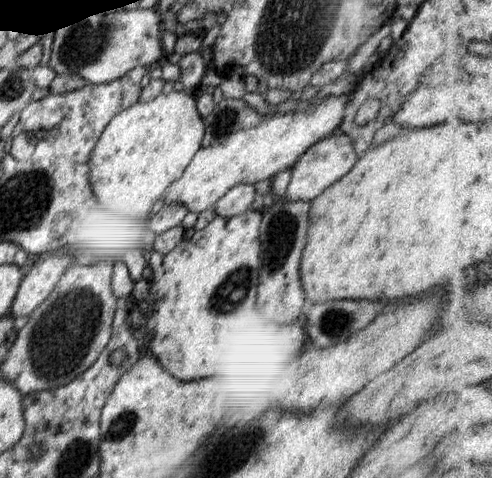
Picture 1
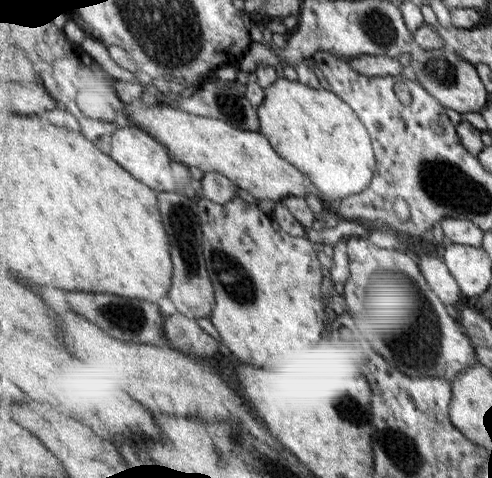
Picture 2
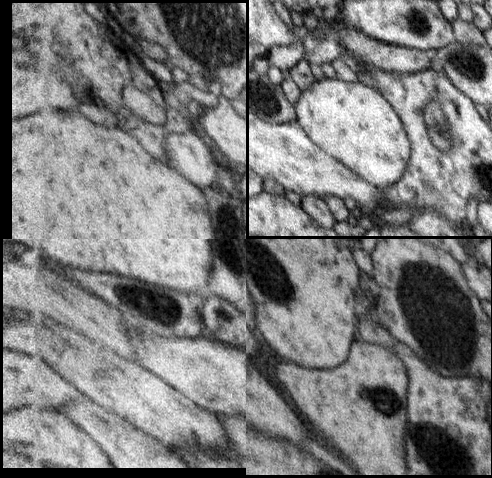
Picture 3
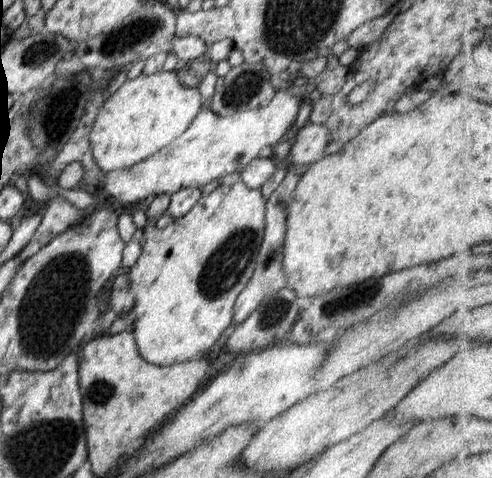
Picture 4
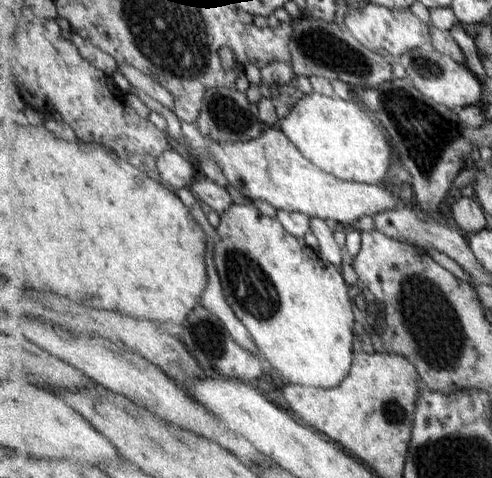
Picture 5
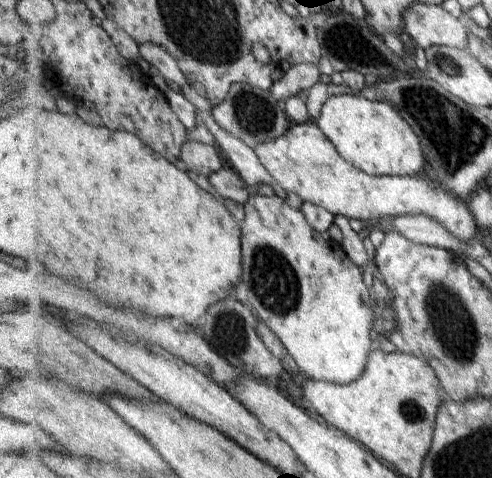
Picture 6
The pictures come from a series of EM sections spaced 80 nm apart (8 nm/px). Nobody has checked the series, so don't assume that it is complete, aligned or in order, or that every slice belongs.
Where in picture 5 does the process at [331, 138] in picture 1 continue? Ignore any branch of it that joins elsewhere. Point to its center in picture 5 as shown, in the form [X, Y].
[177, 172]

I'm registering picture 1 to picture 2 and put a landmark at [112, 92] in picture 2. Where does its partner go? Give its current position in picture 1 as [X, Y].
[343, 102]

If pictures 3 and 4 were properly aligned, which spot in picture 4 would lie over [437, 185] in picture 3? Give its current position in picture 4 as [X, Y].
[64, 174]

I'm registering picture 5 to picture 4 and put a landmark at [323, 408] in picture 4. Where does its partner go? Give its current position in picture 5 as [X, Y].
[161, 433]

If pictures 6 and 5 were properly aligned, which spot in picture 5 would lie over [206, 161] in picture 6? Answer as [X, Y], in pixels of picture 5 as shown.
[182, 172]

